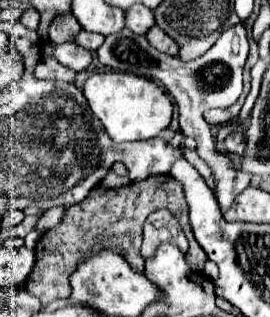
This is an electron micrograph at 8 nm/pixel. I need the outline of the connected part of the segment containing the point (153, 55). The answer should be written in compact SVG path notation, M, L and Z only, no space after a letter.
M241 22L241 24L235 24L233 28L227 28L207 54L191 62L185 62L179 56L161 54L157 48L149 46L149 40L145 36L135 36L127 28L117 34L109 34L105 38L101 46L101 58L99 58L101 64L111 66L113 70L133 72L133 74L147 76L147 78L151 74L151 80L161 84L169 92L169 96L173 96L173 100L179 106L179 122L181 122L183 134L195 138L199 158L203 158L213 172L215 196L221 206L221 212L229 210L237 194L241 194L241 190L249 186L251 174L245 174L227 152L219 152L209 132L209 124L203 118L203 112L205 112L205 106L221 106L221 102L231 102L241 96L241 90L243 90L241 72L247 60L247 52L249 52L249 40L247 40L245 24Z

